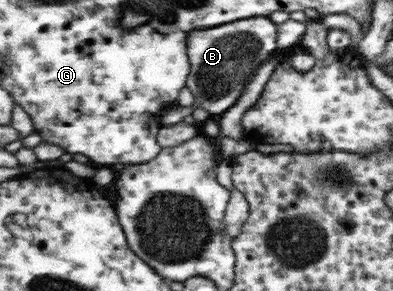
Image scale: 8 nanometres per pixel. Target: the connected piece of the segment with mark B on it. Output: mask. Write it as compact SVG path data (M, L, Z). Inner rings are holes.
M260 16L252 17L250 21L234 21L230 25L193 31L189 36L191 72L186 84L192 89L193 104L164 113L160 117L161 123L164 126L176 125L198 107L205 109L210 116L226 113L240 99L246 83L251 81L266 59L272 57L274 49L278 49L278 29L279 25L269 17Z

